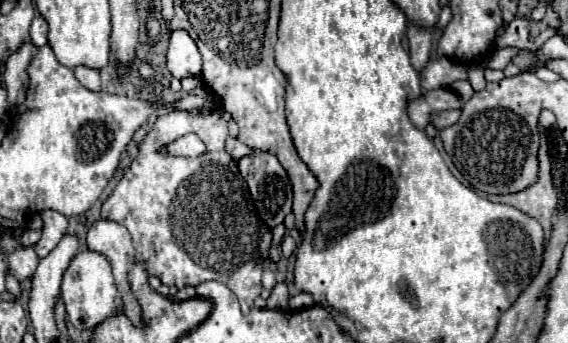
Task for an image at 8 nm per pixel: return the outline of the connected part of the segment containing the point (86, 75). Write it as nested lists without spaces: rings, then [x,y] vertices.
[[[75,68],[75,78],[87,88],[87,90],[93,90],[93,92],[101,92],[101,80],[99,80],[99,72],[93,70],[93,68]]]

